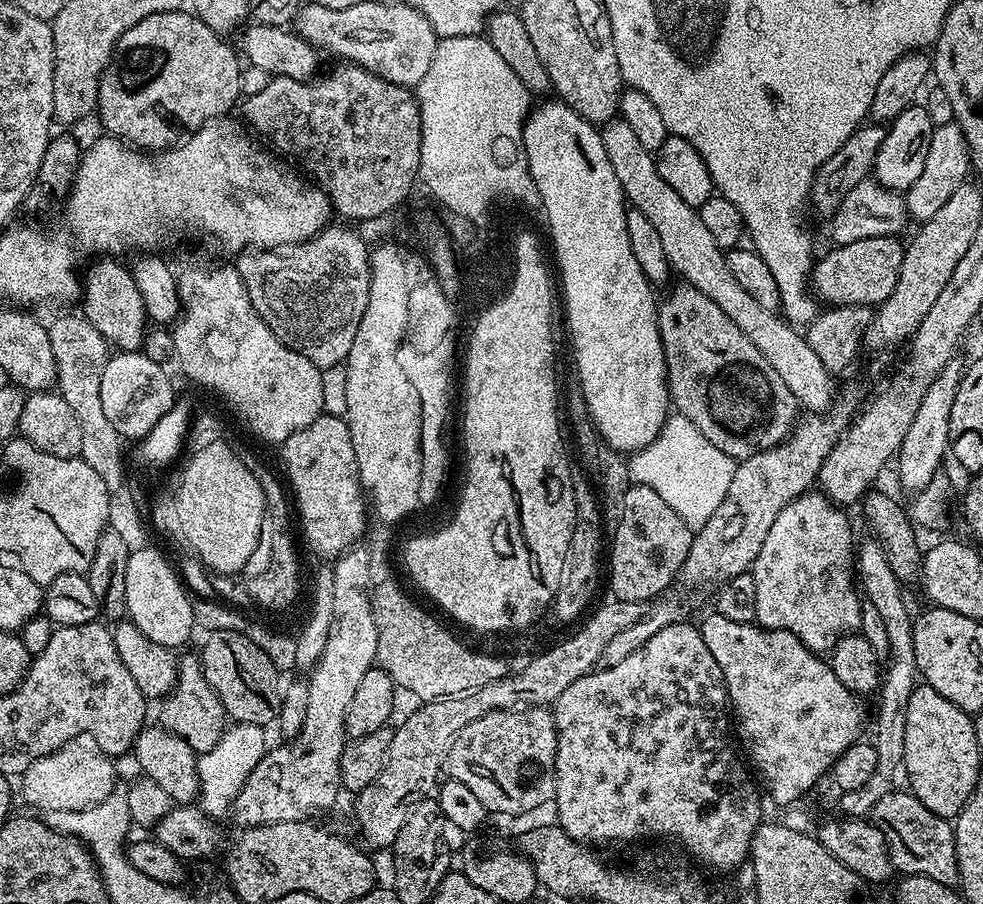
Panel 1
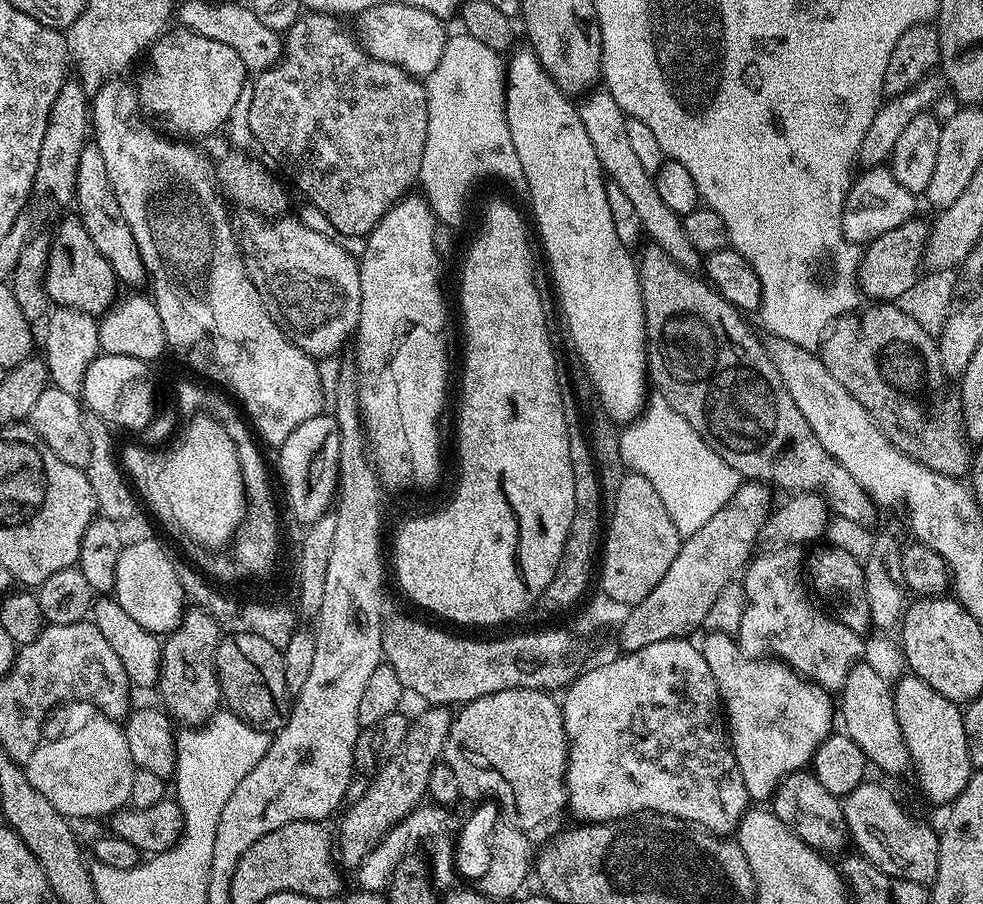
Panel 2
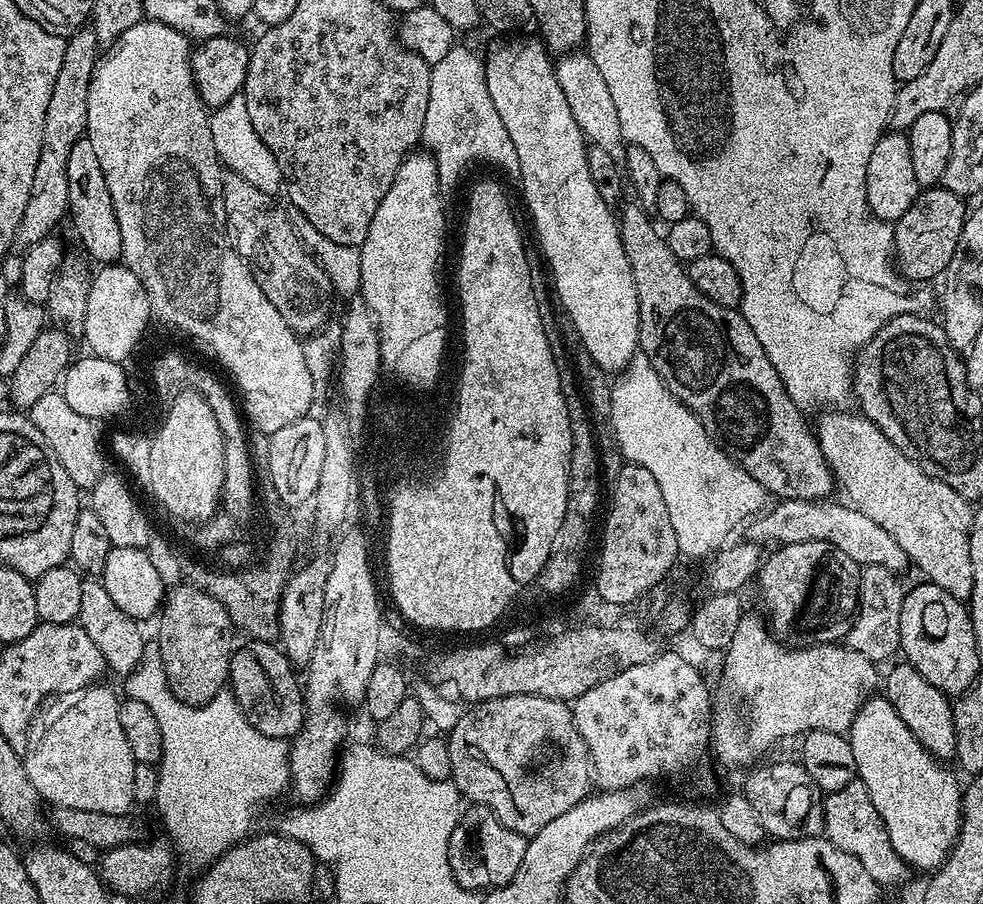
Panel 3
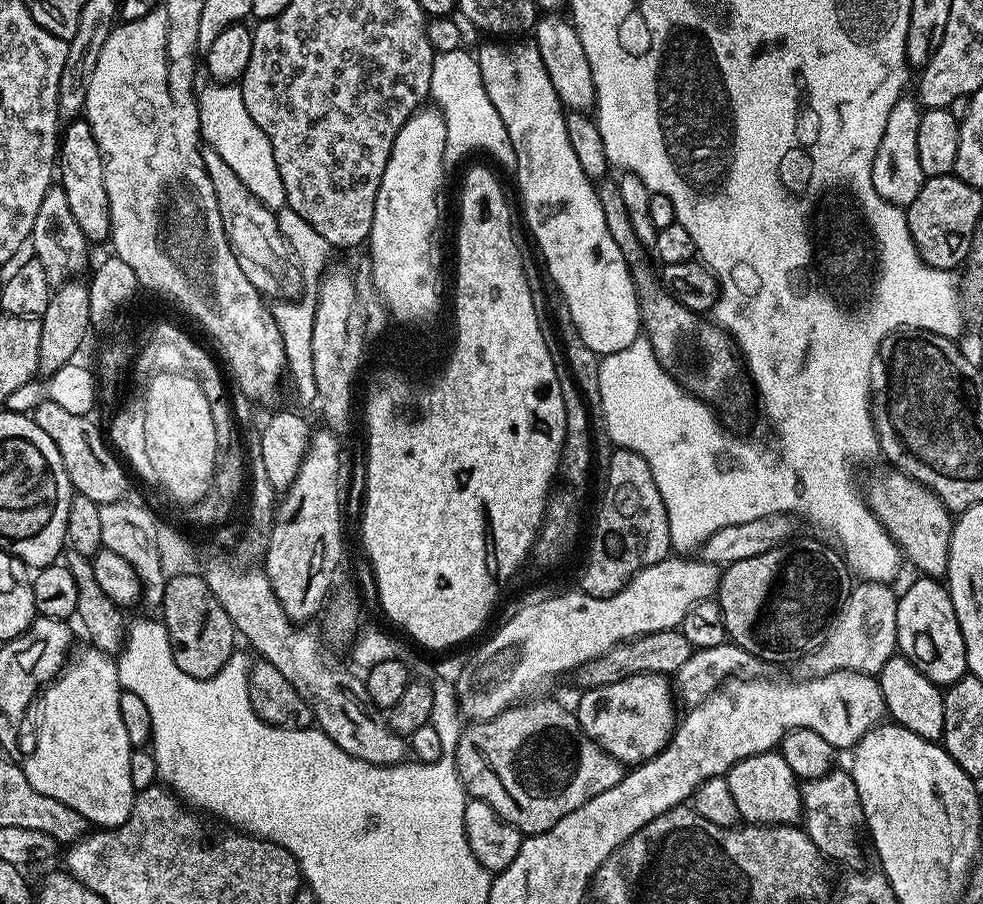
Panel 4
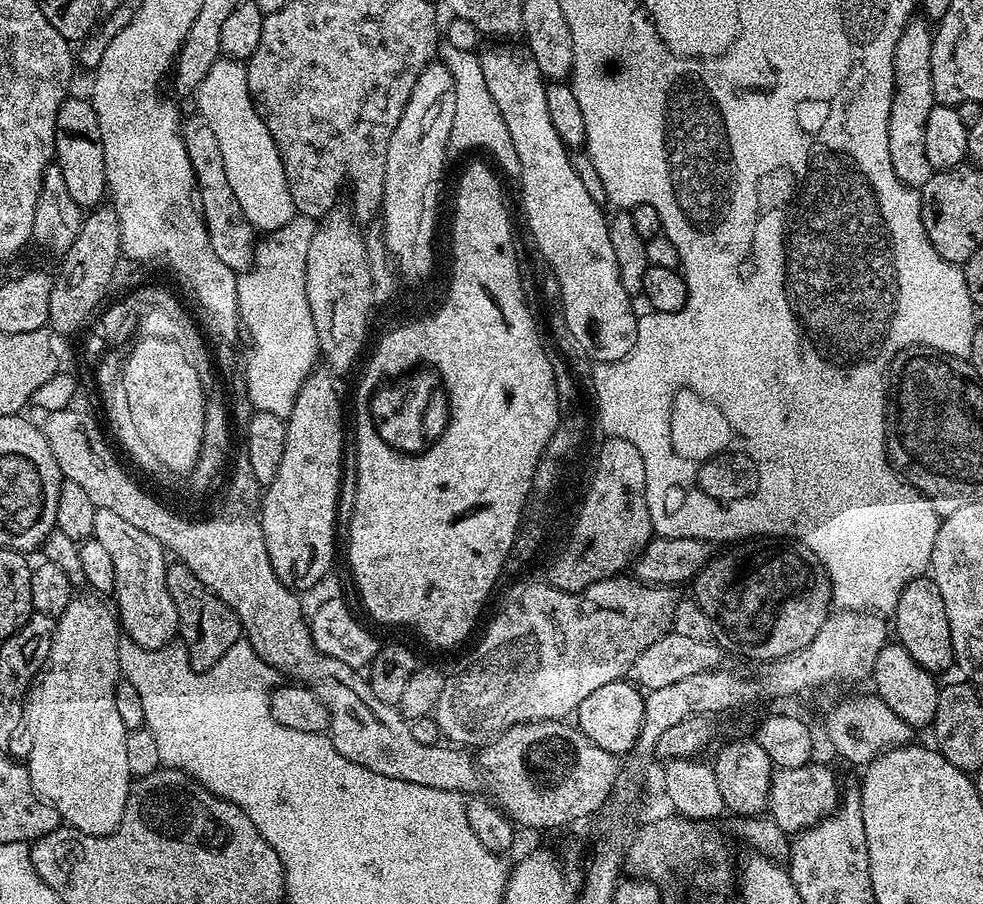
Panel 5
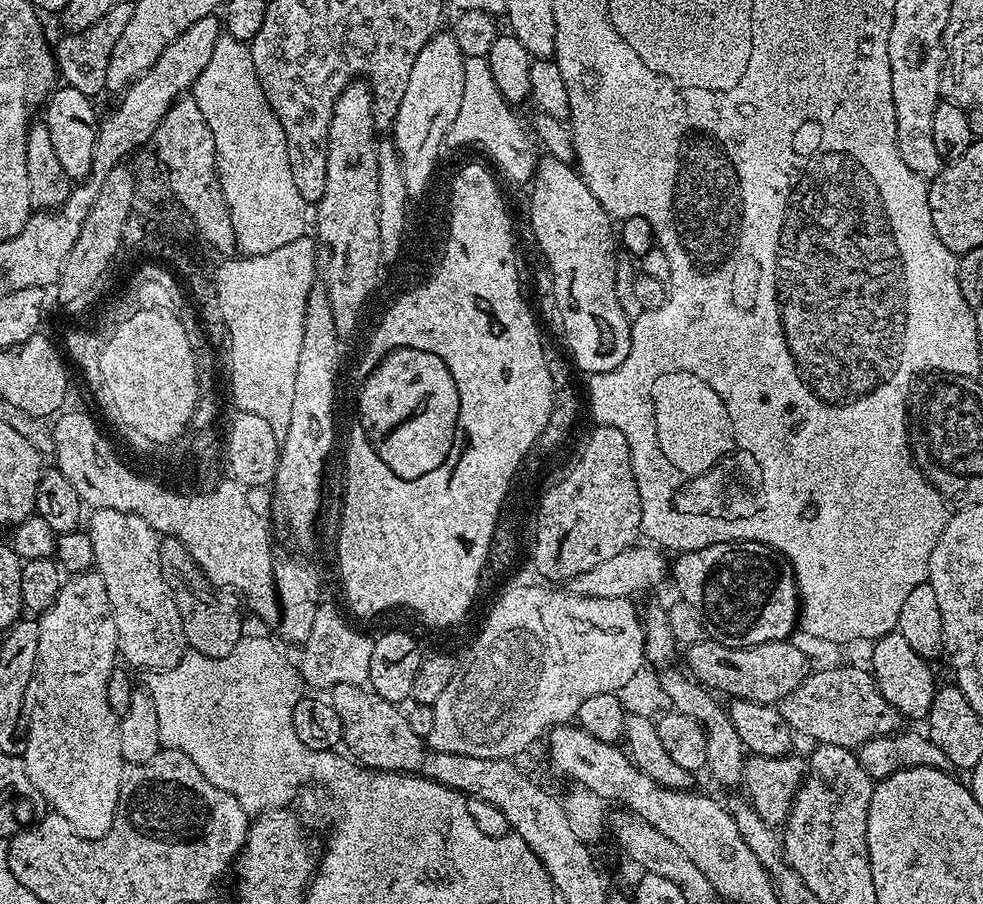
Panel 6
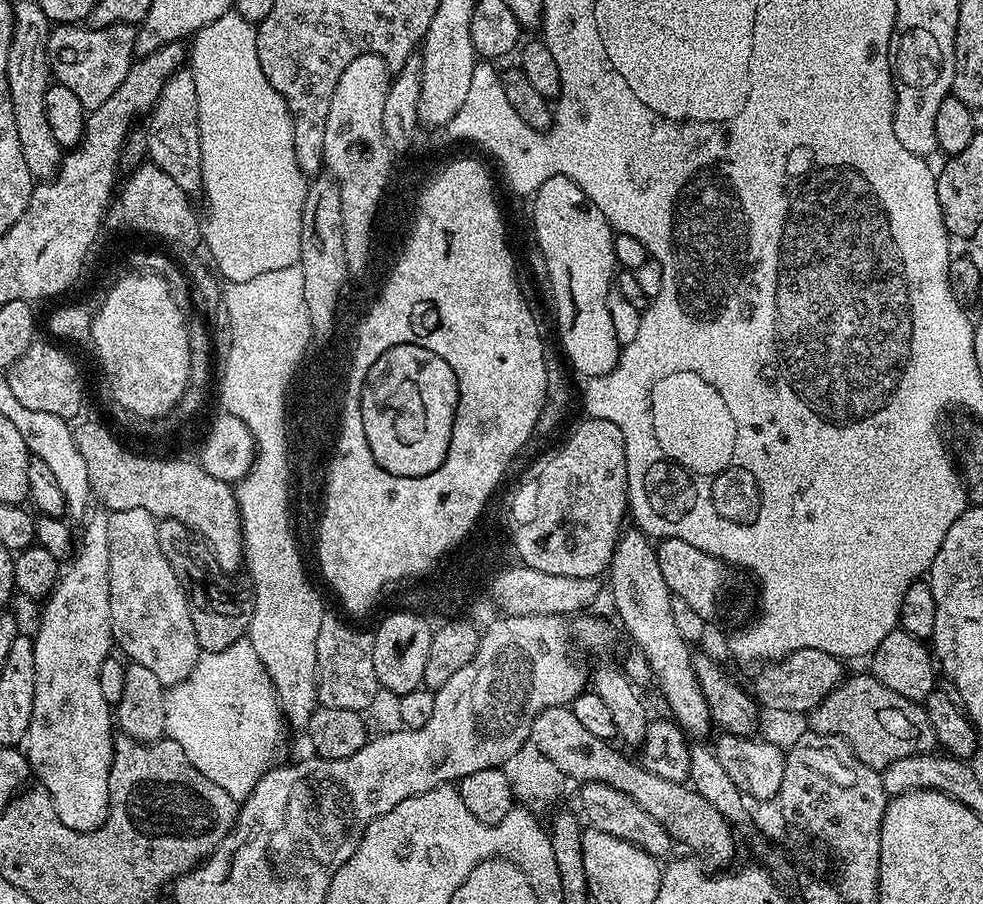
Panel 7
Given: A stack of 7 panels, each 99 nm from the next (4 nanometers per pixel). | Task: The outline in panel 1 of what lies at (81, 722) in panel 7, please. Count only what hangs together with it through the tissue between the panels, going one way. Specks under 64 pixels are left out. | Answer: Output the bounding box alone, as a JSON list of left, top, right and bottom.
[19,738,116,814]

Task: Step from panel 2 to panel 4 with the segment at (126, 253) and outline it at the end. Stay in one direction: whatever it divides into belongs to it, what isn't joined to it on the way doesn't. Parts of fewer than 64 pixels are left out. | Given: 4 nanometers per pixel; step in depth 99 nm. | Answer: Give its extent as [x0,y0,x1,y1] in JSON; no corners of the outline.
[58,118,112,242]

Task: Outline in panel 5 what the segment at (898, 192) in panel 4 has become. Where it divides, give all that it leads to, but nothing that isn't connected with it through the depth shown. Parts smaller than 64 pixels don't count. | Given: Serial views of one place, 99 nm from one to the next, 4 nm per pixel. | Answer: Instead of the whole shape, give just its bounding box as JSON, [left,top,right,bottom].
[890,19,936,190]

